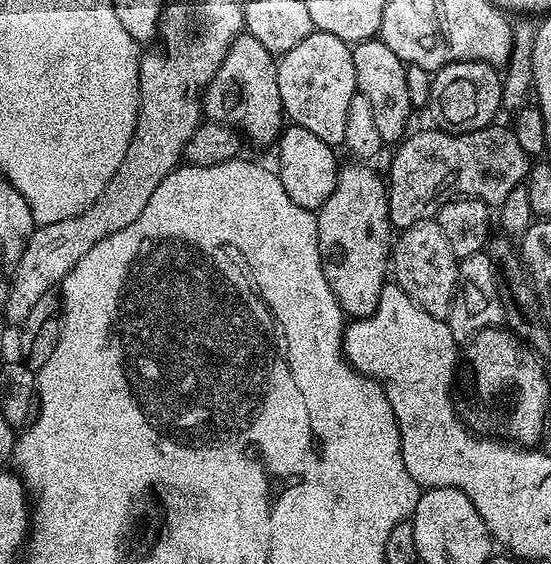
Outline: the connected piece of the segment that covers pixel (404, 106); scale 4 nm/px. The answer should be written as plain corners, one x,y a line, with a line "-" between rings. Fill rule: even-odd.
378,39
358,42
352,48
355,87
358,93
369,99
373,111
374,124
384,143
398,143
408,132
407,124
411,121
413,106
409,99
409,86
405,75
407,66
385,43

